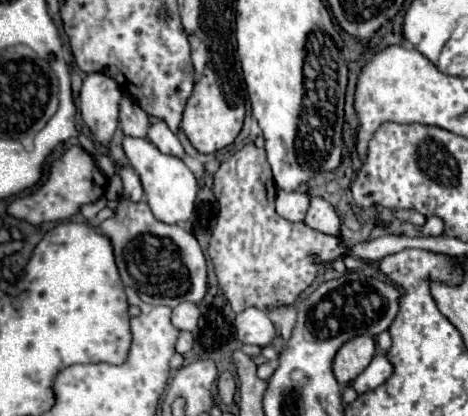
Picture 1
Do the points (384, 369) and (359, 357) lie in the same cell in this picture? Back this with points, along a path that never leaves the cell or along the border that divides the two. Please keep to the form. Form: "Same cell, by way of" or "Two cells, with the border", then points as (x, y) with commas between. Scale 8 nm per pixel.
Two cells, with the border (351, 385), (352, 381), (369, 366), (378, 351)

